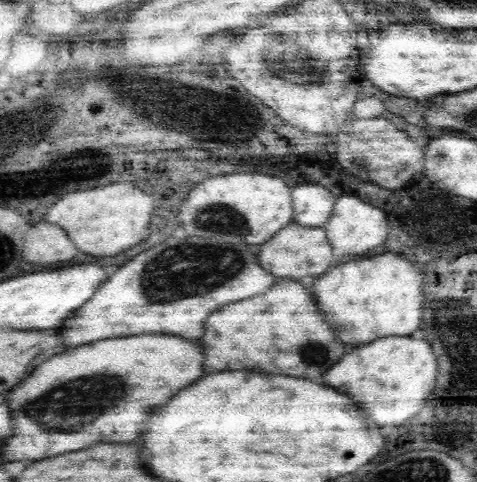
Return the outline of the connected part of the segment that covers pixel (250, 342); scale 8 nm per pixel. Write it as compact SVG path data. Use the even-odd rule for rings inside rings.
M282 282L268 292L254 296L252 300L242 300L240 304L228 304L218 312L212 312L206 320L206 332L198 340L198 344L204 348L204 368L215 371L251 371L268 372L272 374L284 374L284 376L296 377L323 384L324 373L332 368L332 365L338 364L346 355L346 346L335 335L335 328L331 324L324 322L314 298L310 292L300 284L300 282Z

